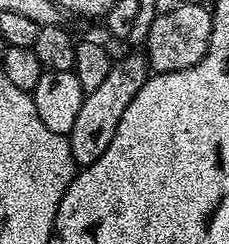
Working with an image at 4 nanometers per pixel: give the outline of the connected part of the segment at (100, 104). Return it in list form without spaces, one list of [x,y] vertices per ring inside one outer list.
[[[143,53],[128,54],[124,59],[113,61],[110,76],[98,88],[87,91],[84,103],[74,120],[74,128],[67,134],[70,152],[74,156],[77,167],[92,166],[94,160],[102,156],[110,148],[110,140],[114,140],[118,120],[122,120],[122,112],[140,94],[142,84],[150,77],[148,59]]]

